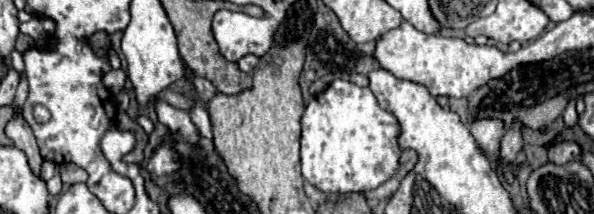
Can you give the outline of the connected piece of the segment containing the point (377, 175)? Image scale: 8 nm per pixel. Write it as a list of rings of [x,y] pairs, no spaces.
[[[334,79],[316,95],[302,115],[302,177],[322,193],[364,193],[380,187],[400,169],[400,123],[384,111],[368,87]]]

